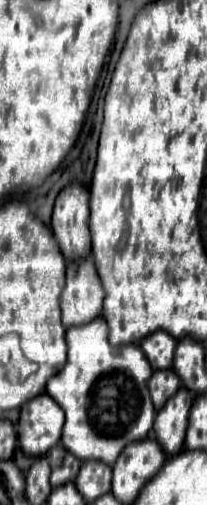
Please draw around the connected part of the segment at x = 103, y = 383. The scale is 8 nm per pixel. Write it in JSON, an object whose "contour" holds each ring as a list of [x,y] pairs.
{"contour":[[[94,318],[86,326],[70,326],[66,342],[66,366],[46,384],[46,392],[66,412],[62,446],[76,458],[100,460],[112,466],[126,444],[146,438],[152,430],[156,410],[148,390],[150,362],[146,362],[140,346],[114,350],[104,332],[104,318]]]}

